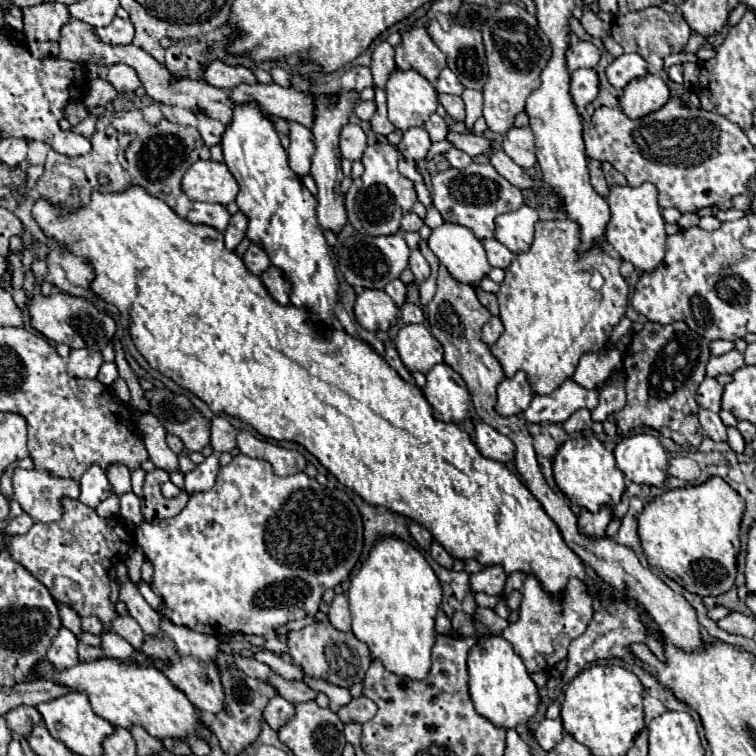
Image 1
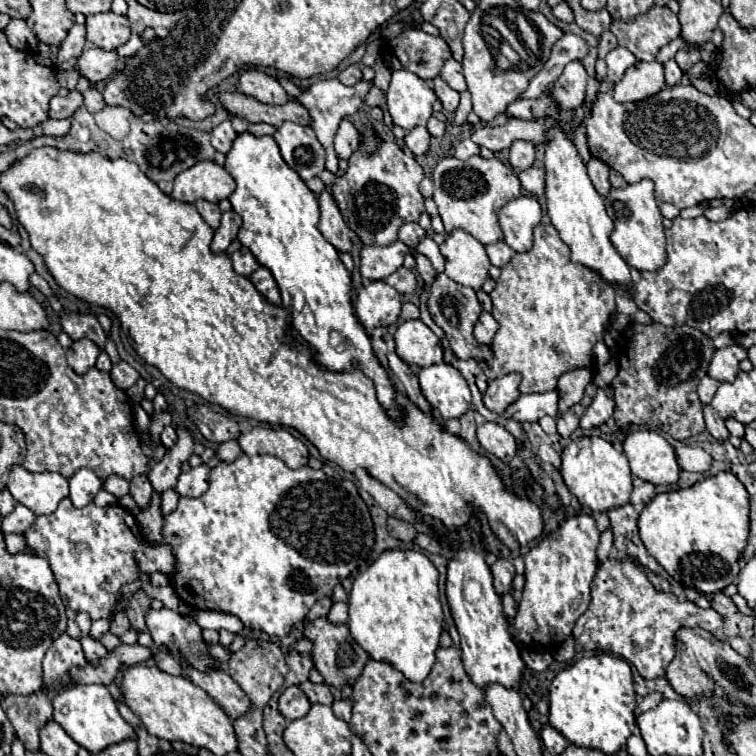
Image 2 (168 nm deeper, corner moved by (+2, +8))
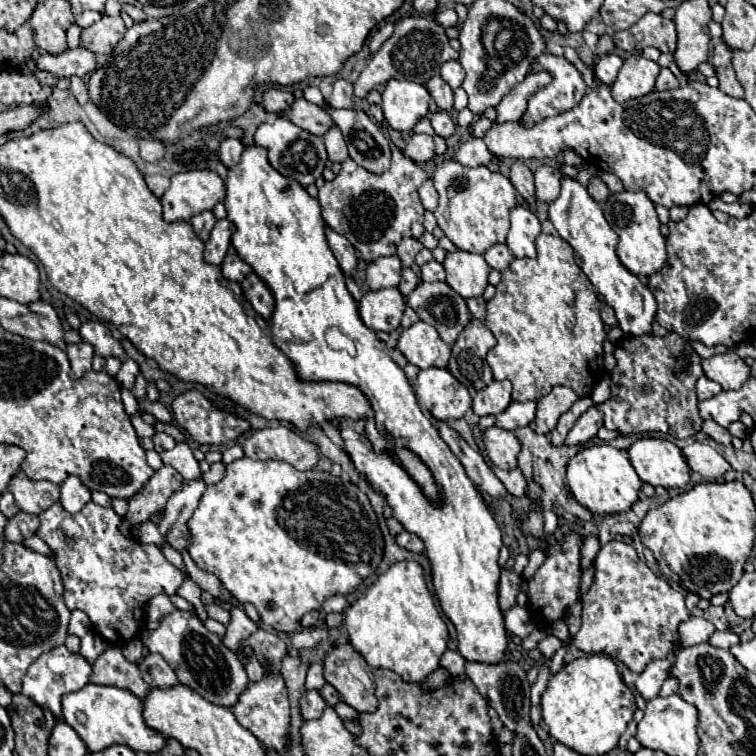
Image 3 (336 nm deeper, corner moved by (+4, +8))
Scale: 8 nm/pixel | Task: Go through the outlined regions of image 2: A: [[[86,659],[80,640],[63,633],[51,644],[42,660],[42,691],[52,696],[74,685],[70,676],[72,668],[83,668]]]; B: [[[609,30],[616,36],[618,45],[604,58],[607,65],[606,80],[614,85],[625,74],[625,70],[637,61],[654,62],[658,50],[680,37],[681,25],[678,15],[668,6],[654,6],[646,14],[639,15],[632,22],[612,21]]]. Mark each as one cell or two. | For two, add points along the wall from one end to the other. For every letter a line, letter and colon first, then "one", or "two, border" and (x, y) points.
A: one
B: two, border (617, 45), (622, 45), (638, 60)

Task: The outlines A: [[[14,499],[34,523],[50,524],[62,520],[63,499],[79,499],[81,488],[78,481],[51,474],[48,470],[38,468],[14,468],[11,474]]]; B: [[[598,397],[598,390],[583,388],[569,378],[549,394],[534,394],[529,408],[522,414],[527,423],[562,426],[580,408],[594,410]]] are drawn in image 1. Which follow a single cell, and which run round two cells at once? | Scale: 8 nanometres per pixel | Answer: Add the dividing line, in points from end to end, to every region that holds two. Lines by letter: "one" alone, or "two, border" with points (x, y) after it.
A: one
B: one

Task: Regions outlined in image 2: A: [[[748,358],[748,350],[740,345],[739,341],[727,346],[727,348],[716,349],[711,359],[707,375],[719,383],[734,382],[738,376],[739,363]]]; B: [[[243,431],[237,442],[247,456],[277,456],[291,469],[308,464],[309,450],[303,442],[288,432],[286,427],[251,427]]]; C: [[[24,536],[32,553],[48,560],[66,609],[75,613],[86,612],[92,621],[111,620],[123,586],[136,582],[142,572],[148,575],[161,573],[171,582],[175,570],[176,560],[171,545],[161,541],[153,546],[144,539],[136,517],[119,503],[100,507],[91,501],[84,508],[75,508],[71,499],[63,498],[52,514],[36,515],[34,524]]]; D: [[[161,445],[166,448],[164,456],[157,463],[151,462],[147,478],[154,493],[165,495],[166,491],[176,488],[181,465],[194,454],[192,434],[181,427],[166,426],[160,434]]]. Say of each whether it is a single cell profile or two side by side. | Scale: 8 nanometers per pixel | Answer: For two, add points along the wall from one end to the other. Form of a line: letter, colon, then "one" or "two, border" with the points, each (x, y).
A: one
B: one
C: one
D: two, border (176, 427), (176, 441), (171, 447), (166, 449)

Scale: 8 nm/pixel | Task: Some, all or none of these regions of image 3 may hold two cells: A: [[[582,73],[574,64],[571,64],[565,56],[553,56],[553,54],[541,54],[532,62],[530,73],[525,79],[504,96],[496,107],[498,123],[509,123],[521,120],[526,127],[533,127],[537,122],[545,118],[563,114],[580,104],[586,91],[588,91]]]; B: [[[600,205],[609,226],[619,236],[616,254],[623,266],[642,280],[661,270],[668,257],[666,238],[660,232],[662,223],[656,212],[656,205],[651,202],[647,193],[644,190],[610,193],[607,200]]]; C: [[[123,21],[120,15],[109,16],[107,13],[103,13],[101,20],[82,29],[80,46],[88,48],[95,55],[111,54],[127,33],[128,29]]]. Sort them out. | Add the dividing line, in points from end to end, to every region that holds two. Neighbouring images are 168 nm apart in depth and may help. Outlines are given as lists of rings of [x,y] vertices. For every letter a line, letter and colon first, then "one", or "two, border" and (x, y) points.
A: two, border (530, 72), (546, 70), (551, 79), (528, 99), (525, 111), (520, 119)
B: one
C: one

